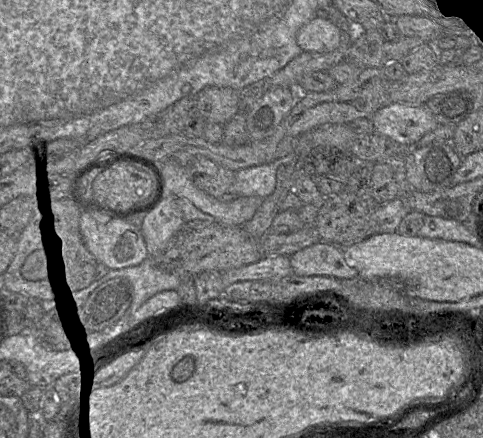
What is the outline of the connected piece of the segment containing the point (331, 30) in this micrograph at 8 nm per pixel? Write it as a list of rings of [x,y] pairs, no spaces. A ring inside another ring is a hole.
[[[314,17],[297,33],[302,52],[331,52],[342,45],[342,31],[328,19]]]

